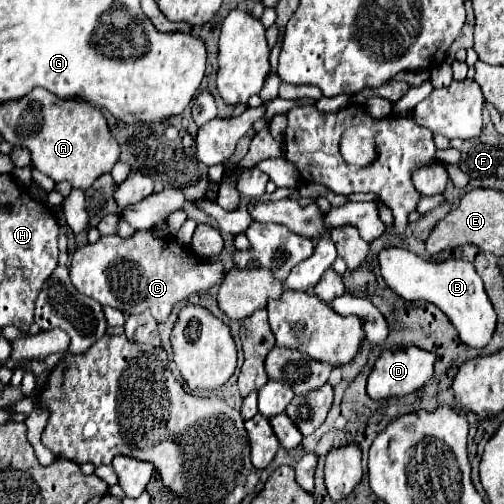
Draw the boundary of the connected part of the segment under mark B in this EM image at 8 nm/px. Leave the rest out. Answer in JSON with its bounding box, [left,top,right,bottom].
[379,247,497,349]

